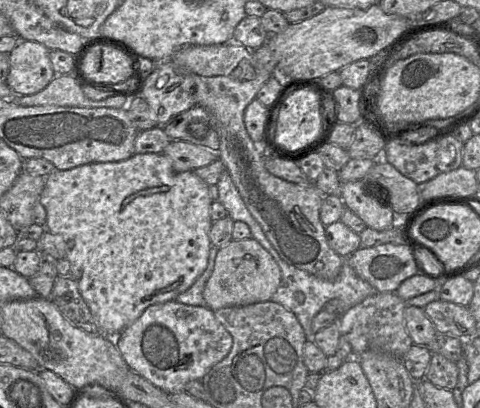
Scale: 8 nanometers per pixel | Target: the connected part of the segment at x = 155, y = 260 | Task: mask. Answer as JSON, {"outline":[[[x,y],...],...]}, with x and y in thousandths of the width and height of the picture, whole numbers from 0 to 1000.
{"outline":[[[283,375],[263,392],[244,397],[188,400],[142,417],[113,414],[94,436],[81,495],[96,515],[94,561],[113,576],[123,576],[135,596],[138,635],[150,652],[150,686],[158,691],[169,725],[192,767],[204,819],[242,826],[275,797],[310,750],[367,735],[404,696],[431,654],[440,608],[435,569],[444,547],[438,532],[444,461],[402,419],[367,422],[352,387],[340,375]]]}

